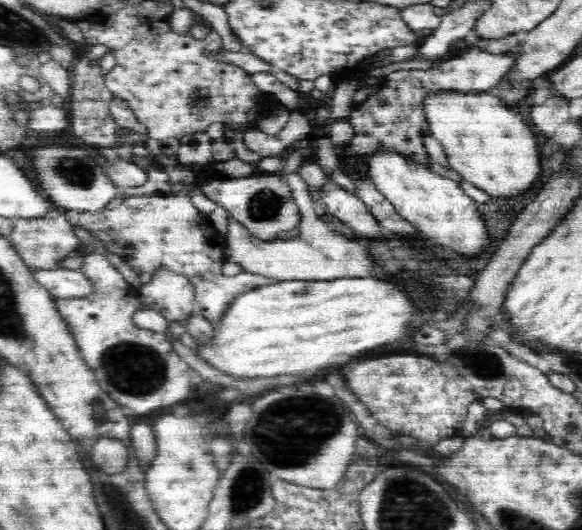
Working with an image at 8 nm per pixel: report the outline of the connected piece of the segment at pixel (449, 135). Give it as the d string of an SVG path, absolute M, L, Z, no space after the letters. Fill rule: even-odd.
M436 92L423 101L426 107L428 132L442 145L449 166L472 185L494 197L514 197L526 191L540 175L540 155L536 147L536 137L524 123L522 115L508 109L498 97L482 92Z

